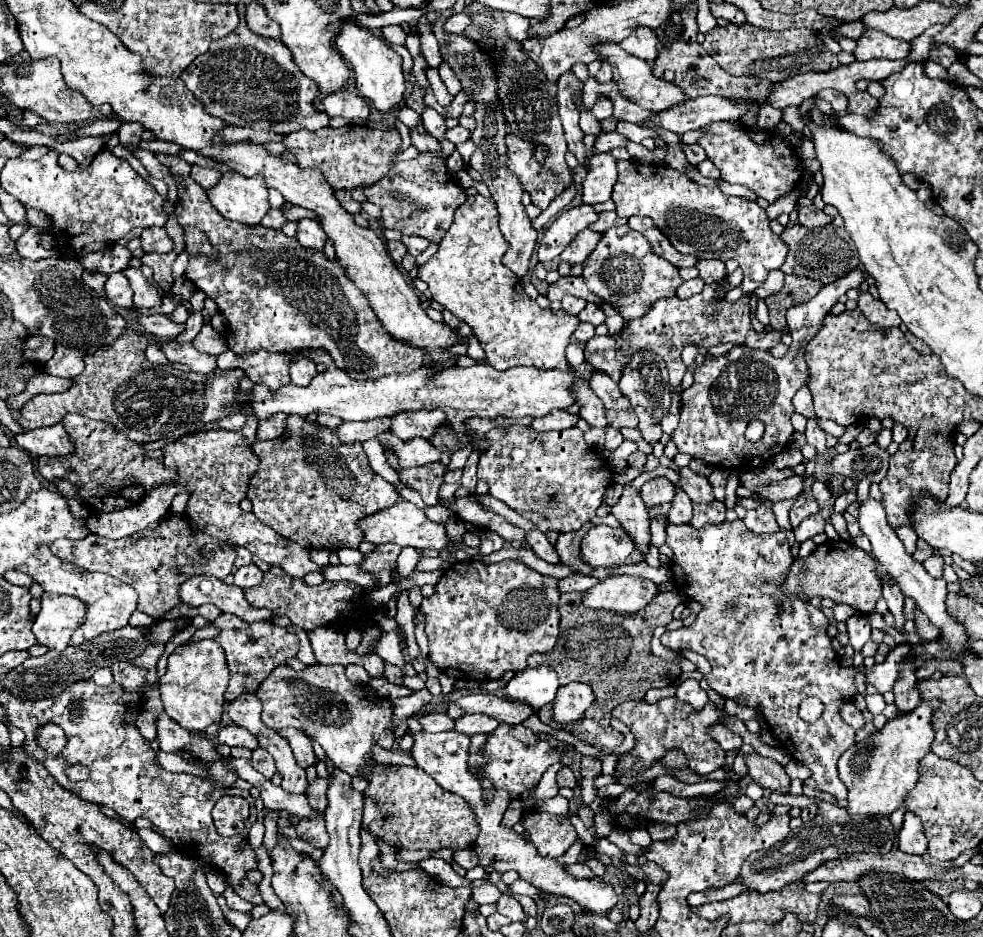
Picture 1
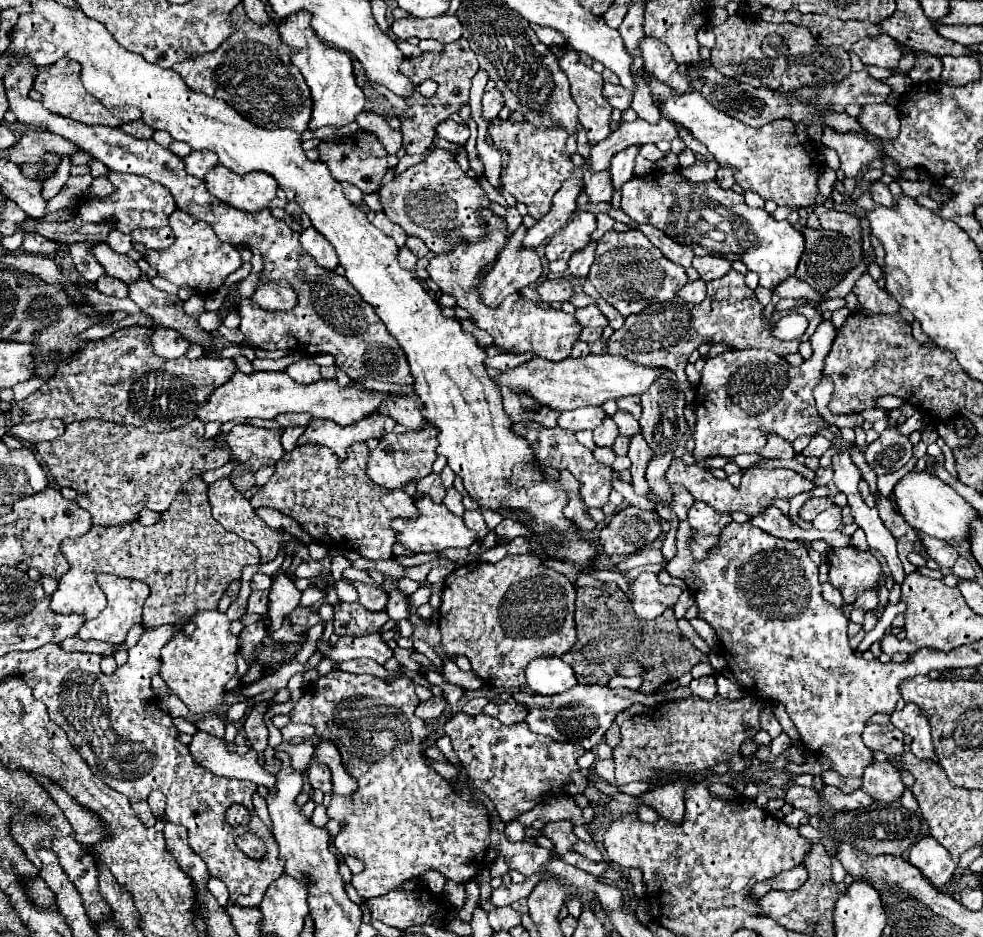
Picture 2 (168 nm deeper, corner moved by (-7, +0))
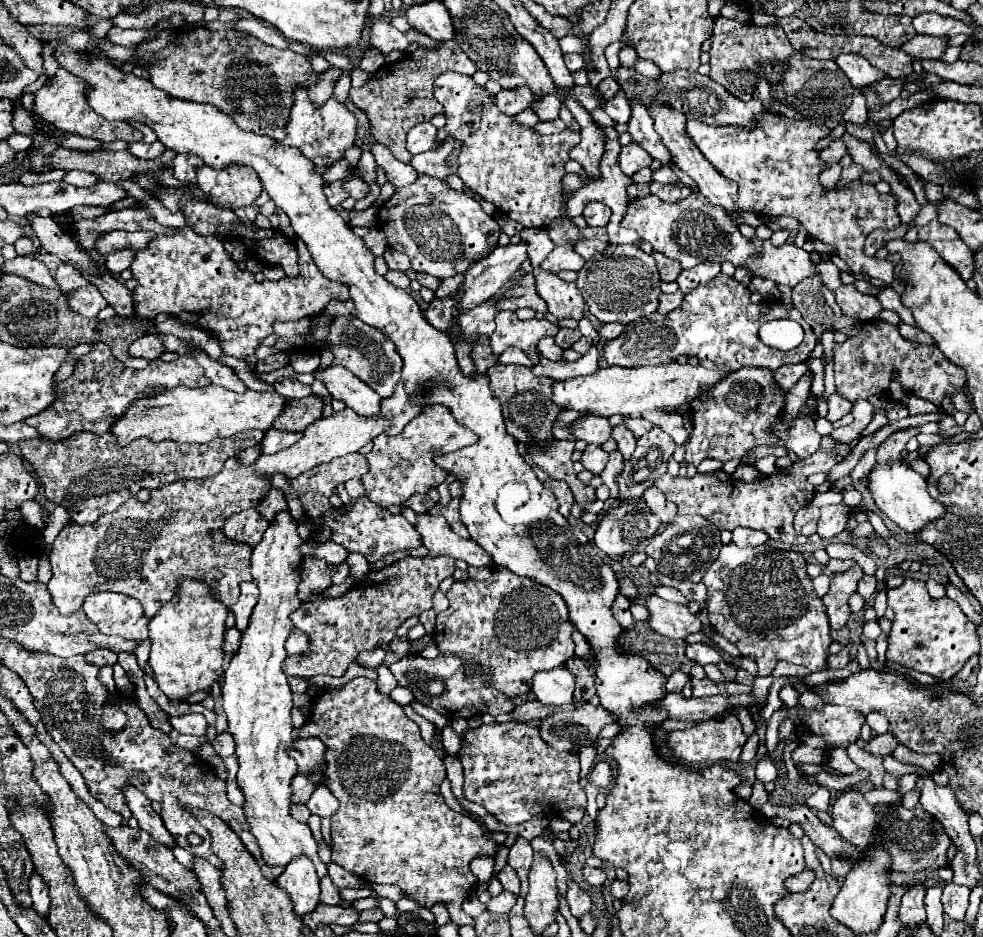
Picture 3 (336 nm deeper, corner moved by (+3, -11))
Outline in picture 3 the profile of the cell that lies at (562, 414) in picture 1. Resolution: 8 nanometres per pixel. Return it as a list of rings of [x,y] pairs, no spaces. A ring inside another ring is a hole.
[[[584,415],[572,425],[572,433],[576,435],[576,439],[582,439],[594,445],[602,445],[610,439],[612,425],[608,423],[607,418],[598,415]]]

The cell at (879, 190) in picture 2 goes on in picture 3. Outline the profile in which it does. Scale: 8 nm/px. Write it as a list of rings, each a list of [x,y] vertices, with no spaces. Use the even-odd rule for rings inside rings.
[[[760,113],[756,117],[756,123],[752,129],[748,127],[736,127],[736,125],[726,125],[726,127],[714,127],[714,125],[706,125],[704,121],[692,119],[686,125],[688,135],[692,137],[692,141],[700,147],[702,155],[730,181],[738,183],[738,205],[744,211],[750,213],[758,213],[758,215],[788,215],[798,219],[806,231],[816,237],[822,243],[834,245],[838,249],[838,255],[848,263],[848,267],[854,273],[864,273],[872,279],[882,281],[884,285],[890,285],[894,279],[894,261],[890,259],[876,259],[876,257],[868,257],[864,253],[864,241],[866,237],[874,231],[874,229],[894,229],[896,225],[900,225],[900,217],[896,213],[896,199],[894,195],[880,195],[874,185],[870,183],[862,183],[862,181],[850,181],[844,183],[844,187],[834,185],[834,189],[824,189],[820,185],[820,173],[824,167],[824,161],[820,159],[820,151],[816,149],[816,143],[824,137],[830,137],[830,129],[828,127],[818,127],[814,123],[808,121],[794,121],[794,119],[786,119],[782,115],[776,113]]]

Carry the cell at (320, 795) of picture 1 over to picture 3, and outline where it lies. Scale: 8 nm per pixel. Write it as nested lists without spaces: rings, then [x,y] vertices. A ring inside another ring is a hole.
[[[356,677],[352,679],[350,683],[346,683],[344,689],[340,691],[334,691],[330,689],[330,693],[320,693],[320,697],[316,699],[316,709],[314,713],[310,715],[310,721],[306,721],[306,725],[302,727],[300,735],[306,735],[306,737],[318,737],[322,739],[322,743],[328,747],[326,749],[326,773],[324,773],[324,785],[332,791],[334,797],[338,797],[340,801],[340,809],[336,815],[332,815],[332,843],[334,843],[334,849],[332,849],[332,861],[342,865],[344,869],[352,871],[354,875],[362,877],[366,883],[392,883],[392,885],[398,885],[402,887],[402,891],[406,893],[408,899],[416,901],[420,907],[426,907],[430,909],[432,905],[436,903],[444,903],[446,909],[450,913],[458,913],[462,911],[462,901],[466,897],[470,897],[470,891],[472,891],[472,885],[476,885],[476,875],[472,873],[470,869],[470,861],[478,855],[484,855],[484,851],[498,851],[498,845],[488,839],[484,835],[484,831],[480,829],[480,825],[476,821],[472,821],[470,817],[464,817],[456,811],[452,811],[446,803],[444,803],[444,797],[440,795],[440,783],[446,779],[446,769],[444,769],[444,761],[440,759],[438,751],[432,749],[430,745],[426,745],[420,737],[420,729],[414,721],[410,721],[406,715],[404,715],[404,709],[394,703],[388,695],[382,695],[378,693],[376,689],[376,681],[372,679],[366,679],[366,677]]]

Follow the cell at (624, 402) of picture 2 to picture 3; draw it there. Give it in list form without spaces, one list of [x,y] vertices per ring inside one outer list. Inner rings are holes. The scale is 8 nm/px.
[[[638,417],[638,419],[624,419],[624,425],[630,427],[630,431],[636,435],[636,439],[642,437],[642,435],[646,435],[652,429],[652,423],[646,421],[646,419],[642,419],[642,417]]]

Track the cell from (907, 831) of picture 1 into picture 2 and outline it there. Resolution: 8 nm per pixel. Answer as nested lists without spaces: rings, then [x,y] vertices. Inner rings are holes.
[[[924,836],[910,848],[908,860],[916,864],[916,868],[936,886],[944,888],[944,884],[950,880],[950,876],[956,870],[956,864],[950,860],[946,848],[936,842],[932,836]]]

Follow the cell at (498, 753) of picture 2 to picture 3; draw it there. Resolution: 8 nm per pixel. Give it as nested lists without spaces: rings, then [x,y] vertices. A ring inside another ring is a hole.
[[[510,721],[468,729],[462,733],[458,759],[464,765],[466,799],[482,805],[504,825],[524,823],[540,813],[558,815],[572,807],[586,807],[586,793],[578,777],[578,757],[554,751],[540,737],[538,727]]]

